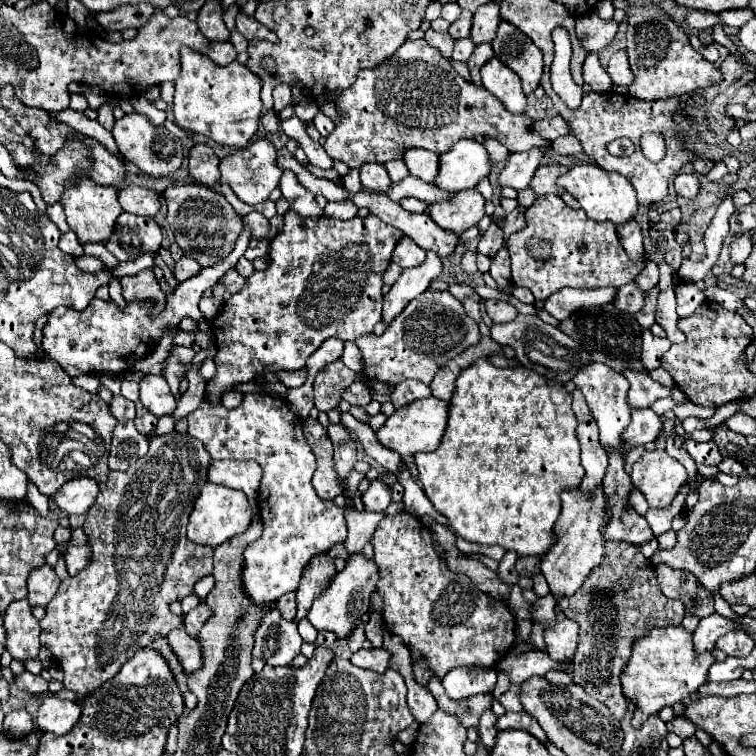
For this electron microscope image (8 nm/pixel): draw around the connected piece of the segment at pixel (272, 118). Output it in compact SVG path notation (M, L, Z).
M269 109L267 113L263 113L263 117L261 117L261 125L265 127L265 131L267 133L275 133L277 129L279 129L279 115L277 115L277 111L275 109Z

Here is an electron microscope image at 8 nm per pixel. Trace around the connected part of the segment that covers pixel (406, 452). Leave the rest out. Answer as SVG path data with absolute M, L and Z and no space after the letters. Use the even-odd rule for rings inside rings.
M427 397L427 399L419 399L419 401L413 401L401 409L397 409L375 435L383 447L399 453L403 459L409 459L409 457L413 457L413 453L437 449L437 445L443 437L445 425L447 425L447 403L439 401L435 397Z

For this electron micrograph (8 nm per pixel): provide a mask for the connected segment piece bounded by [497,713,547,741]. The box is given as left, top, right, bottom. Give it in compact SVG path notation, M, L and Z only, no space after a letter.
M503 713L499 719L497 719L497 729L503 731L503 729L523 729L527 733L531 733L533 737L537 737L539 741L547 741L543 729L539 727L539 723L527 715L527 713Z

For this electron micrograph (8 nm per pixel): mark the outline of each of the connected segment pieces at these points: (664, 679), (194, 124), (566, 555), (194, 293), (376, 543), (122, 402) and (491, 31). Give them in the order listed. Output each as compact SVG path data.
M681 625L653 629L647 637L637 639L633 643L631 659L621 673L623 693L637 705L633 725L639 727L647 717L657 715L661 707L671 707L673 703L687 699L707 681L707 671L713 663L713 653L697 653L693 649L691 633Z
M183 47L181 75L175 81L175 99L173 99L175 123L185 131L201 133L219 145L245 147L259 129L259 117L263 111L259 91L261 79L239 61L221 67L213 63L209 57L189 47Z
M565 489L561 493L563 501L563 511L555 523L555 533L557 533L557 543L543 555L541 559L541 571L549 583L551 593L561 599L561 597L571 597L581 583L587 579L593 567L597 567L603 561L605 555L605 521L607 517L607 507L605 507L605 493L601 489L593 489L593 497L587 499L581 489Z
M257 211L243 217L243 231L237 239L233 253L225 261L213 265L211 269L209 267L201 269L197 277L191 277L179 283L175 293L167 297L167 307L157 317L151 317L147 313L149 303L131 303L127 305L127 311L119 311L119 307L113 301L101 301L97 297L83 311L65 309L65 307L53 309L53 313L47 319L47 325L43 327L41 349L49 353L51 359L55 359L65 369L65 373L69 373L69 377L77 377L79 373L89 375L89 373L101 373L101 371L107 371L113 375L123 373L133 361L137 361L139 357L145 357L145 353L151 351L151 341L161 337L167 325L177 325L183 317L191 317L199 322L203 313L199 311L197 303L203 297L203 291L207 287L213 287L227 269L235 267L237 259L245 253L251 239L257 239L257 241L269 239L269 221Z
M405 511L397 515L387 515L377 525L371 543L375 549L375 563L379 567L377 591L383 595L385 601L381 617L387 623L387 629L399 635L403 643L411 649L411 653L419 657L413 671L421 685L425 685L427 679L433 675L443 679L455 667L495 667L501 657L505 657L507 649L515 643L515 617L511 615L507 603L503 599L495 599L487 593L481 593L467 575L451 571L433 547L429 527L425 527L419 517Z
M113 395L109 401L109 411L117 421L133 421L135 419L135 405L125 399L123 395Z
M489 1L487 5L481 5L473 17L473 27L471 27L471 35L469 39L475 45L481 43L491 43L495 33L497 33L497 25L499 25L501 17L499 17L499 5Z

